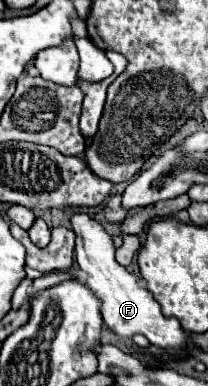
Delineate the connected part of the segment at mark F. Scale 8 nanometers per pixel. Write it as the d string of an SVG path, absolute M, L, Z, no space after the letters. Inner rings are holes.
M79 211L71 215L71 227L75 233L75 259L79 263L79 269L87 273L85 285L89 285L89 289L93 289L93 293L101 301L101 317L105 325L121 337L133 337L135 333L141 333L151 341L151 345L161 349L185 347L187 333L181 329L179 321L165 317L153 295L137 283L133 273L129 273L115 261L115 245L103 225L87 213Z

